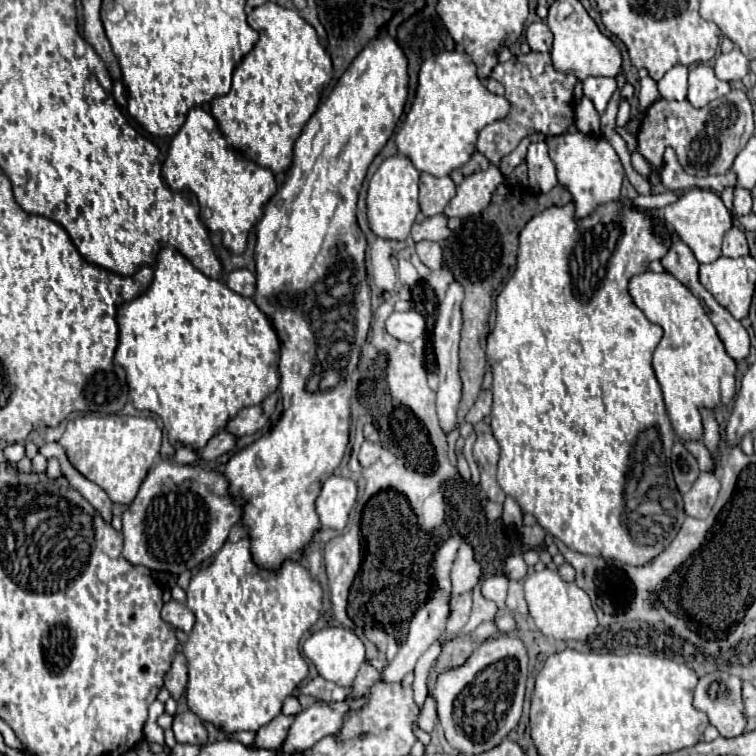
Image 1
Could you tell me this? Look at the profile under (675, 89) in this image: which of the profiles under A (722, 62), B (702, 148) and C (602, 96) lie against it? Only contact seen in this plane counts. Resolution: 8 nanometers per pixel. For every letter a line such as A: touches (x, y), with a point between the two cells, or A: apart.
A: apart
B: touches (672, 100)
C: apart

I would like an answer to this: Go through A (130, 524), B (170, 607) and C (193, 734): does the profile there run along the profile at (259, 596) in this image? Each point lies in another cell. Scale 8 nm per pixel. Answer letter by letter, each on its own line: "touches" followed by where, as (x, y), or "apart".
A: touches (211, 558)
B: touches (193, 615)
C: touches (195, 714)

